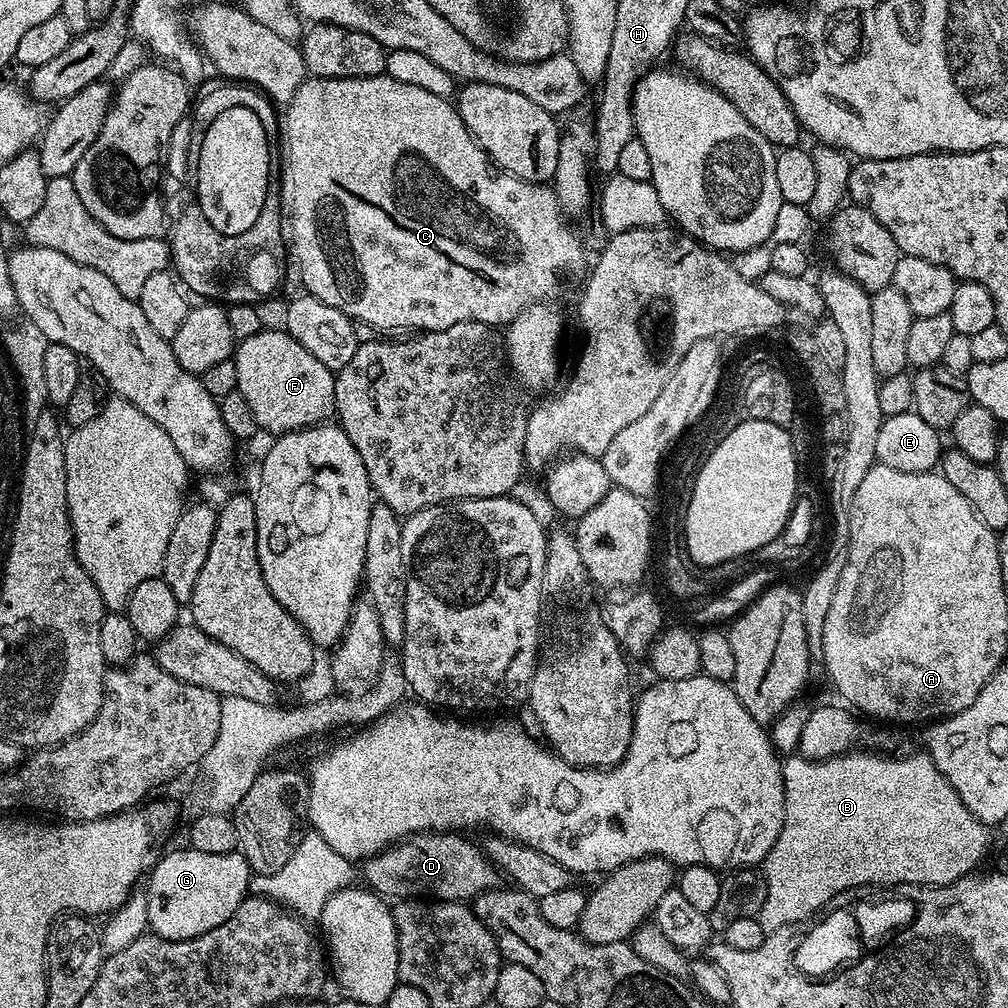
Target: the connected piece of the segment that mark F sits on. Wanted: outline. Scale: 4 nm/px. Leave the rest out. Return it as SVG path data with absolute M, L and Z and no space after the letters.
M262 330L239 341L234 348L238 366L236 391L246 398L257 429L264 431L265 428L271 434L297 432L300 428L327 421L336 407L333 369L322 366L322 362L318 362L318 358L314 358L314 354L287 330L279 331Z

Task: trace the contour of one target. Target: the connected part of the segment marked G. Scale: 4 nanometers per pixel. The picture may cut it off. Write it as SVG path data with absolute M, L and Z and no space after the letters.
M183 847L165 856L163 853L153 863L147 877L148 926L155 935L167 940L198 938L198 934L206 934L206 930L222 926L222 922L226 922L249 895L254 875L247 858L239 851L202 854L202 850Z

